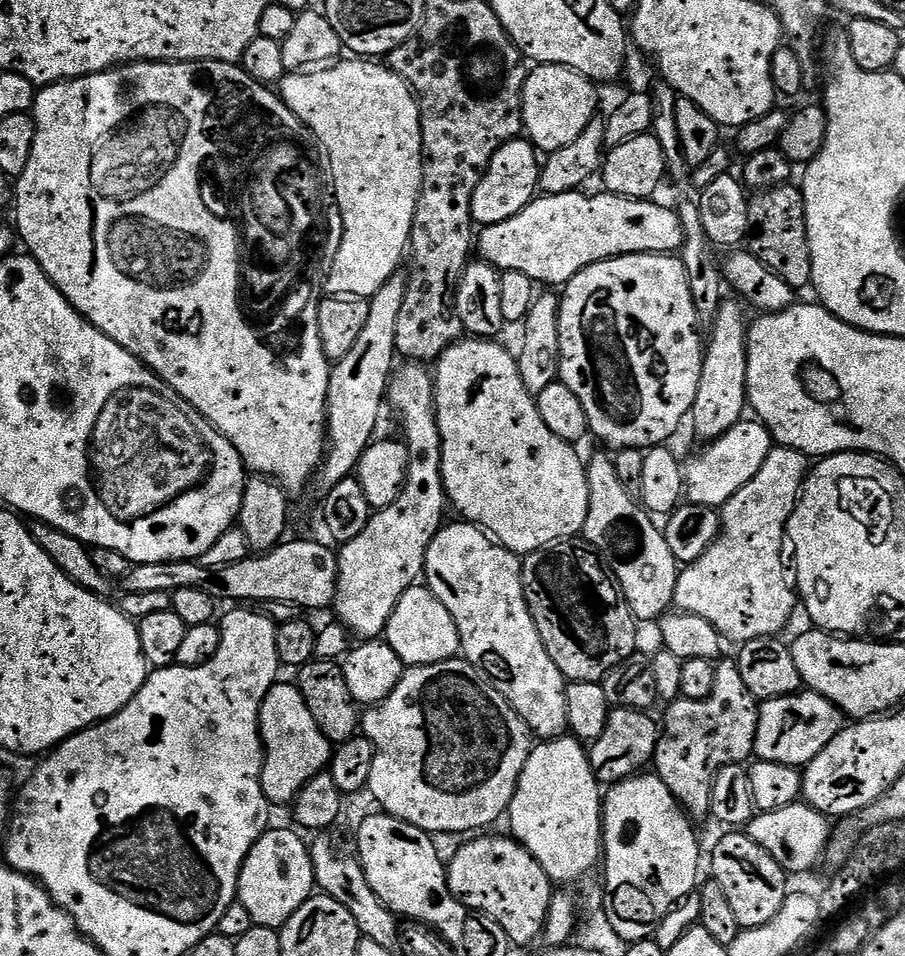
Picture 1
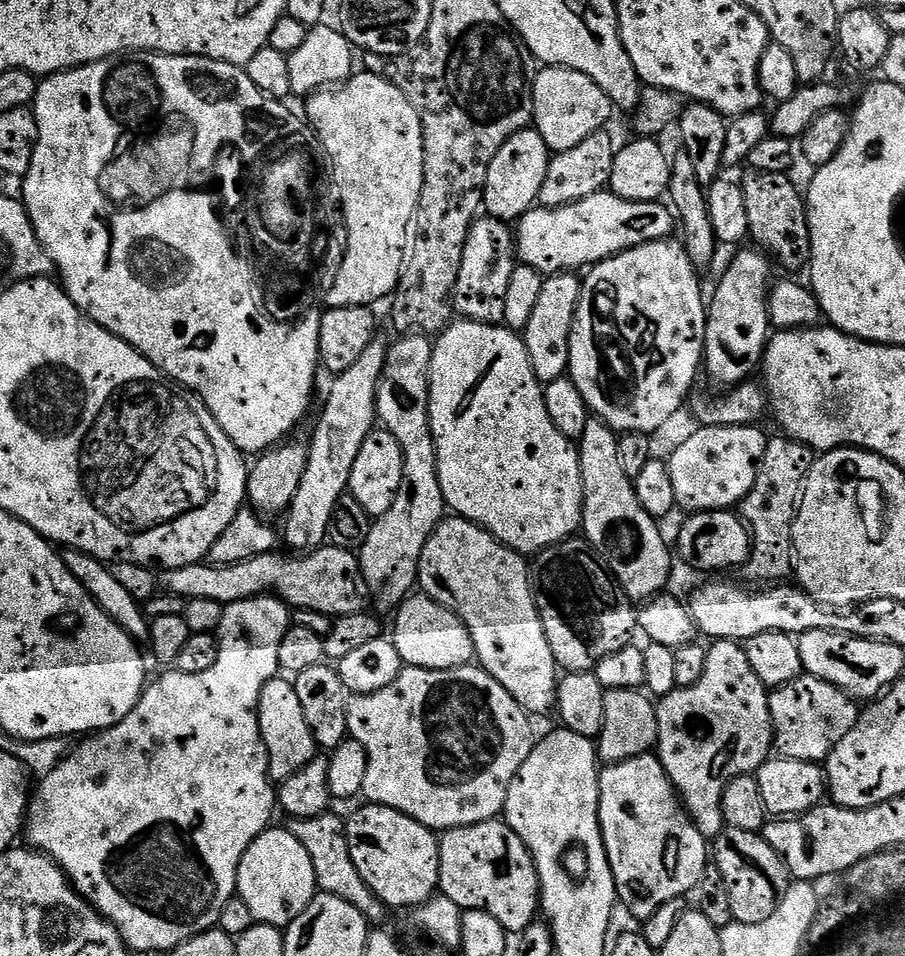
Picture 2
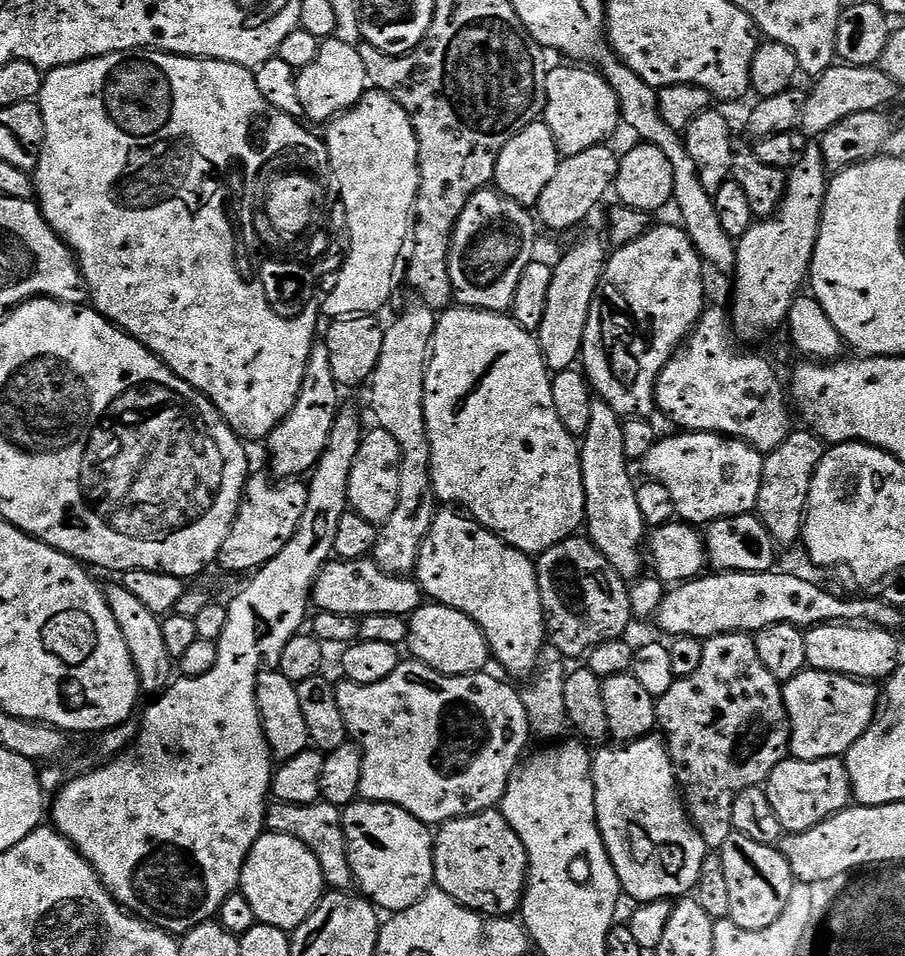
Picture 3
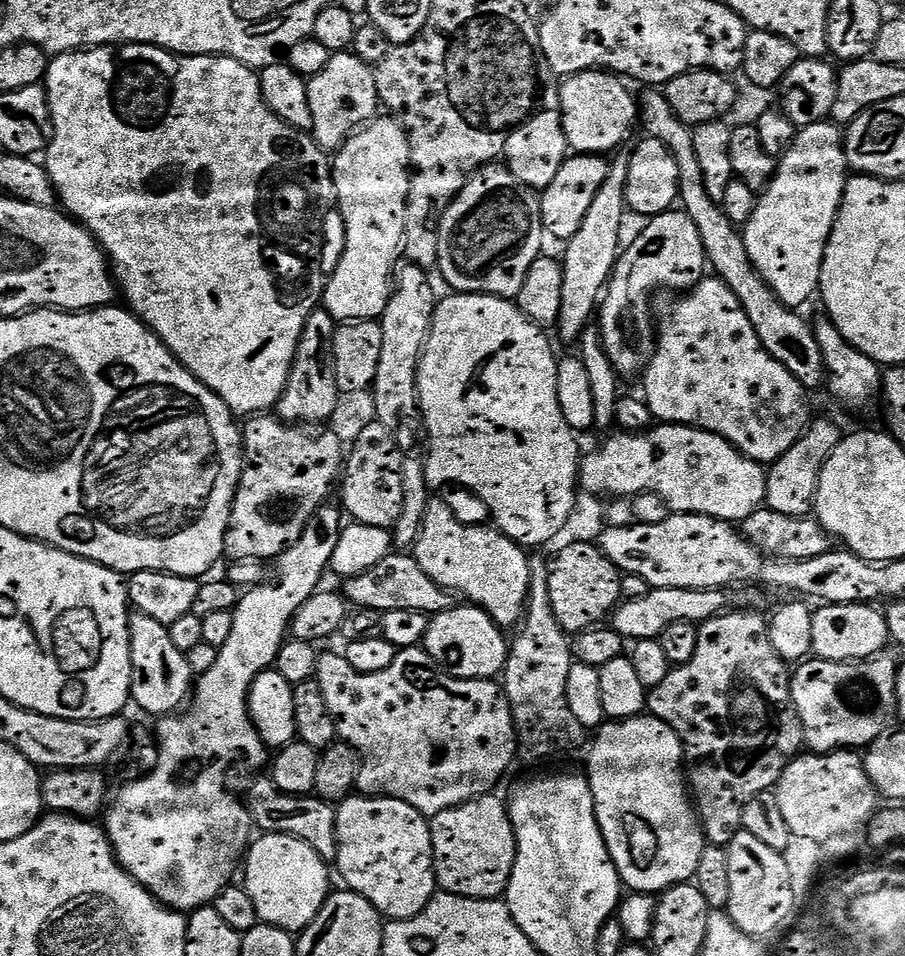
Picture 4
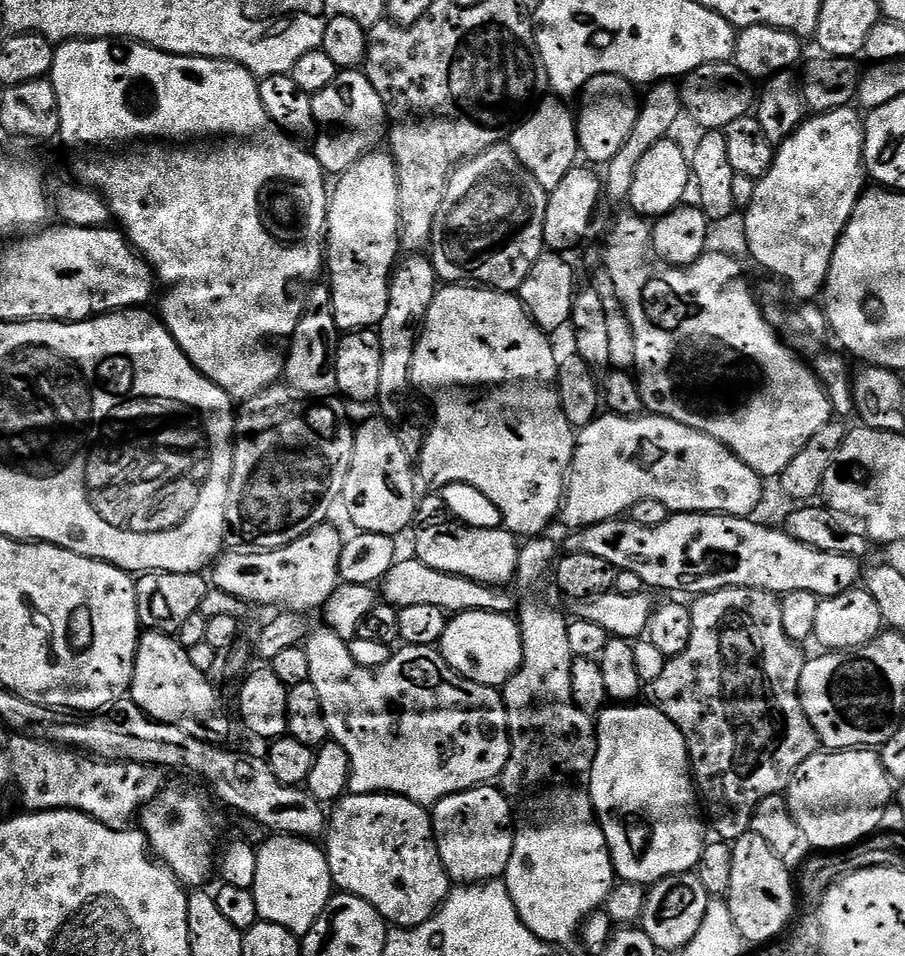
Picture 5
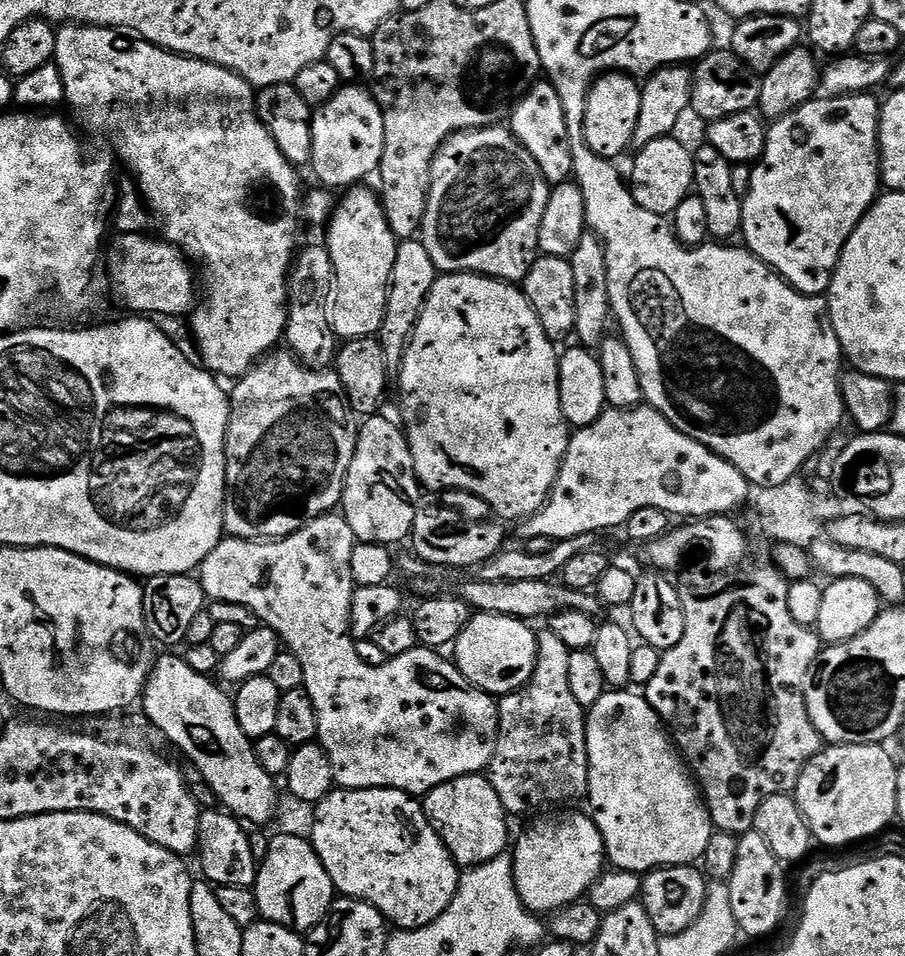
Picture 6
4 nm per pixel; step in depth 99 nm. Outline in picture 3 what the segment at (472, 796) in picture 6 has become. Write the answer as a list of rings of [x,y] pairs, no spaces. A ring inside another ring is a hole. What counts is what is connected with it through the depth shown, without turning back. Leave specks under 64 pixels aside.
[[[503,811],[450,820],[435,833],[432,850],[435,887],[488,918],[508,918],[521,907],[528,882],[528,855]]]

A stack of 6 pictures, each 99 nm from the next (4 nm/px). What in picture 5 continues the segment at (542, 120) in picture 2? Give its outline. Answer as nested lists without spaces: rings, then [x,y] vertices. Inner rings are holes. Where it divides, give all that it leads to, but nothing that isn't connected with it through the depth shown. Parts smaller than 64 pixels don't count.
[[[596,76],[582,89],[579,97],[580,112],[576,116],[576,139],[580,141],[580,152],[593,165],[607,166],[614,154],[622,150],[622,142],[630,138],[634,122],[638,122],[641,101],[637,89],[620,76]]]

